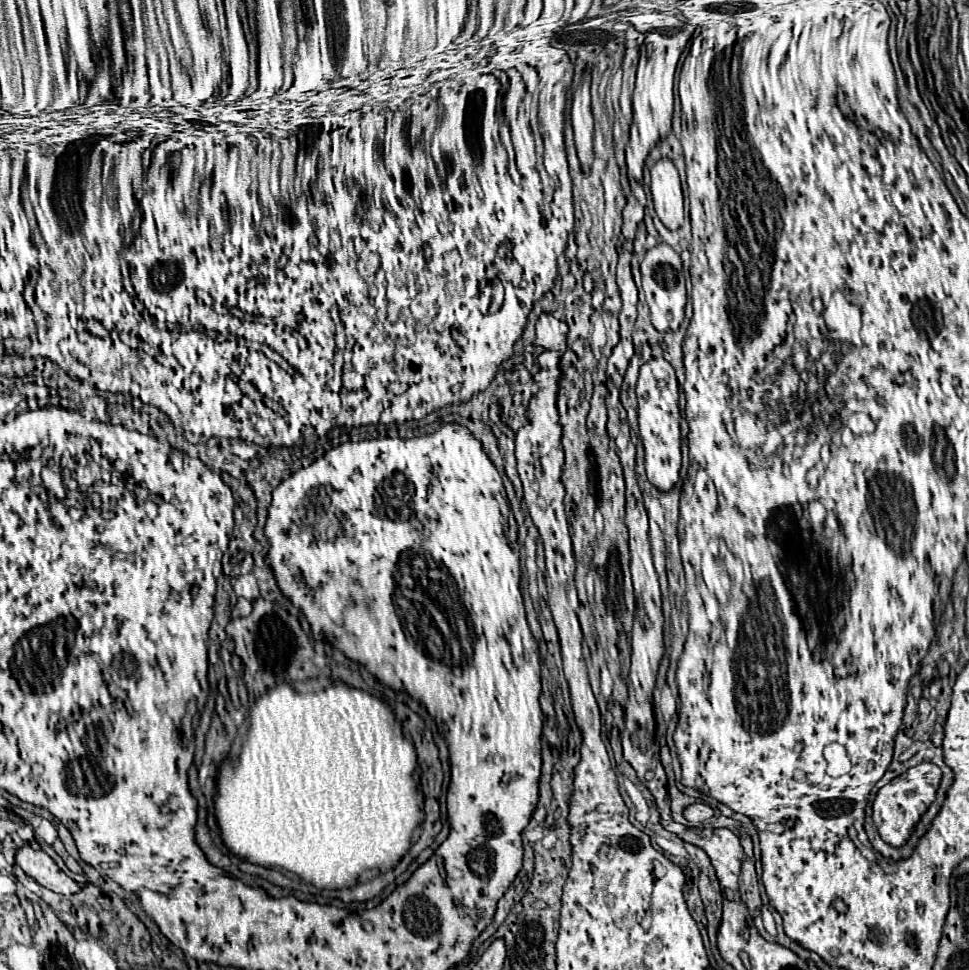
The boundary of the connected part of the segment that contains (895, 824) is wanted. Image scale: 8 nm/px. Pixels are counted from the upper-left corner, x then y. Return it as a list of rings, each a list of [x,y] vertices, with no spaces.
[[[919,763],[919,767],[911,767],[911,771],[905,771],[903,775],[895,777],[893,781],[889,781],[879,789],[873,801],[873,821],[885,843],[899,847],[909,839],[915,823],[933,803],[939,781],[941,781],[941,769],[935,763]]]

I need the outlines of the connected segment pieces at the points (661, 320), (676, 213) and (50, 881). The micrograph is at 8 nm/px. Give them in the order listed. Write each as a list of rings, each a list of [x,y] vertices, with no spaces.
[[[659,243],[647,251],[641,263],[641,283],[645,291],[647,305],[651,309],[651,323],[659,333],[677,331],[685,317],[685,275],[679,253],[665,243]]]
[[[659,159],[653,167],[651,167],[651,187],[653,191],[653,203],[655,203],[655,211],[657,217],[663,221],[663,225],[667,225],[669,229],[679,229],[683,223],[683,193],[681,193],[681,183],[679,183],[679,173],[673,165],[671,159]]]
[[[37,841],[25,843],[15,853],[15,861],[29,877],[55,893],[73,895],[79,891],[79,885],[57,867],[57,863],[37,845]]]

